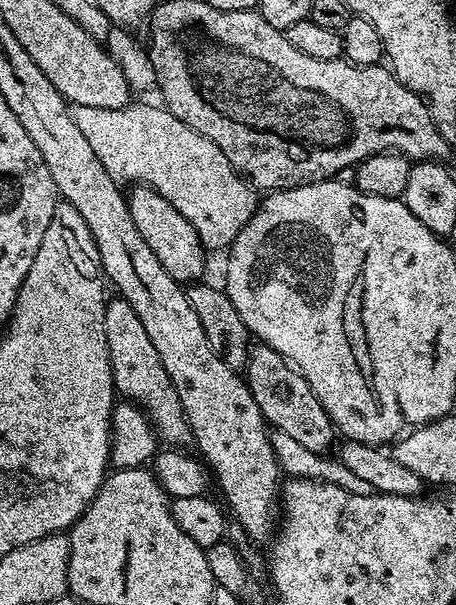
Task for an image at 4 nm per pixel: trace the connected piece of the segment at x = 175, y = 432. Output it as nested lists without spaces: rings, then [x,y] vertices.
[[[114,297],[107,302],[104,313],[104,337],[108,345],[115,392],[123,400],[137,403],[146,412],[150,423],[158,432],[159,440],[189,440],[190,426],[180,405],[180,397],[164,369],[164,361],[160,361],[160,353],[156,353],[156,345],[152,345],[140,317],[136,317],[136,309],[132,309],[127,299]]]

